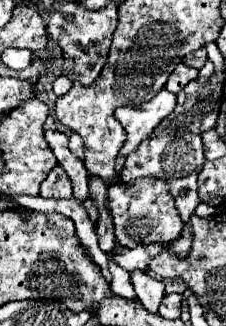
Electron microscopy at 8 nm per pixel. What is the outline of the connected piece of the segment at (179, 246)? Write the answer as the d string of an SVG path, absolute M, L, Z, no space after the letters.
M181 135L181 137L147 137L143 139L143 143L125 159L125 165L123 165L123 171L119 173L119 181L121 183L131 183L135 179L143 179L143 177L159 177L163 179L169 189L171 189L171 195L175 197L177 201L177 207L181 211L181 217L185 221L185 227L183 227L183 235L181 239L173 241L171 243L171 251L177 255L177 257L185 257L185 253L189 251L191 247L191 231L187 227L187 221L189 217L193 215L195 207L201 203L199 199L199 191L197 191L197 173L201 169L205 161L205 155L203 155L203 145L201 145L201 135Z

